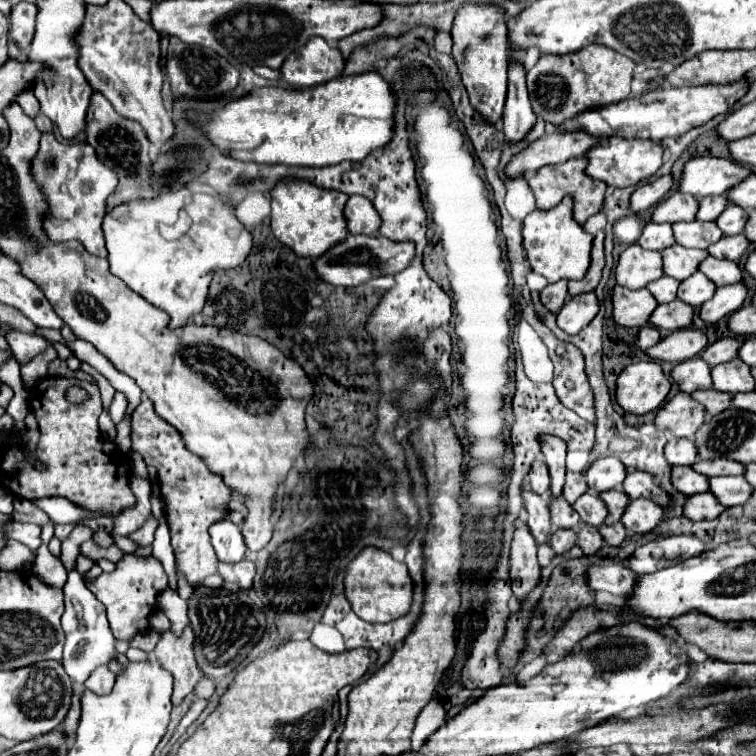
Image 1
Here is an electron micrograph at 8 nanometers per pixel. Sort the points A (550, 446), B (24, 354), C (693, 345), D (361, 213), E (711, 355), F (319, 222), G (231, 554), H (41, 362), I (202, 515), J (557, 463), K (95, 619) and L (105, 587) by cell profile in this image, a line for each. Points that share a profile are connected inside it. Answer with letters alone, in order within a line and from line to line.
A J
B
C
D
E
F
G
H
I
K
L

